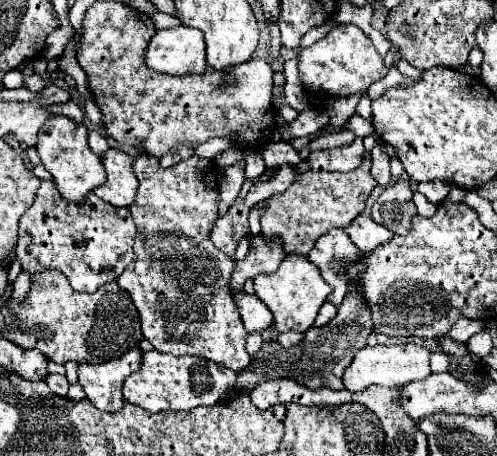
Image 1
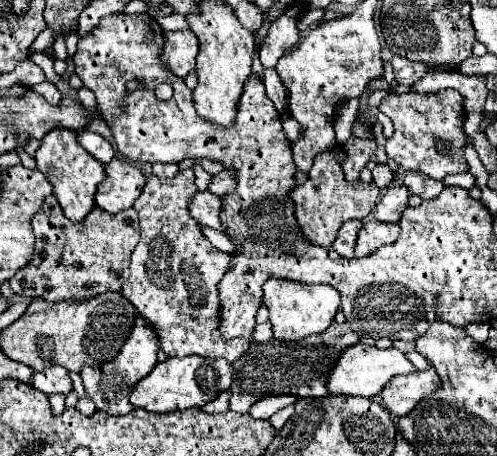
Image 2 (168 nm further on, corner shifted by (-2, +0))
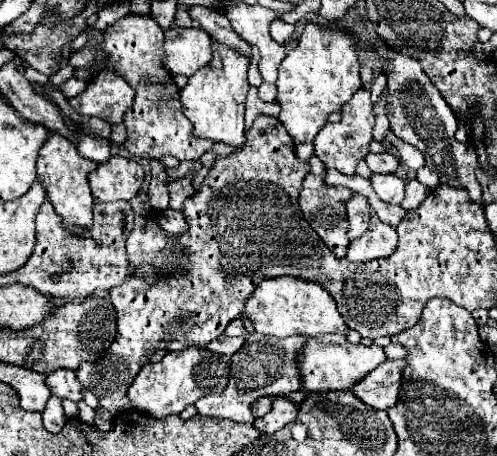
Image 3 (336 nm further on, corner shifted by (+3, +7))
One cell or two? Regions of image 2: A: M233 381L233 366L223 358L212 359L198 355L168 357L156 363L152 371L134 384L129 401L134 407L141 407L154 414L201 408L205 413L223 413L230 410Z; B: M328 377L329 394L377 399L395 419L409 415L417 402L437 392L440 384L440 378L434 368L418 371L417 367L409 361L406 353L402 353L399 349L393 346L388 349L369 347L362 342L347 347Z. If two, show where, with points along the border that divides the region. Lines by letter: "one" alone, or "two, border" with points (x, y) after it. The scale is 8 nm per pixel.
A: two, border (229, 389), (222, 390), (201, 408)
B: two, border (417, 371), (409, 374), (398, 374), (391, 378), (381, 388), (376, 396), (377, 398)

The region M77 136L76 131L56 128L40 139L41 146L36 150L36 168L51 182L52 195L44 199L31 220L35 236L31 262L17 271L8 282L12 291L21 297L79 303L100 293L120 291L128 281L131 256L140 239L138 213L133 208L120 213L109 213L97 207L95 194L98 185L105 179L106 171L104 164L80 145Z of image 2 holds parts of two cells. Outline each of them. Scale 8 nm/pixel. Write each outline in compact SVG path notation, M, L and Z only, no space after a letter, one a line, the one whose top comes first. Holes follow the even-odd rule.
M62 128L49 131L48 135L40 139L41 146L36 150L35 161L36 168L51 182L52 195L61 205L65 218L81 222L96 204L95 194L98 185L105 179L106 171L104 164L80 145L77 136L76 131Z
M49 195L33 215L31 228L35 236L31 262L8 282L17 295L79 303L100 293L120 291L128 281L131 256L140 239L138 213L133 208L109 213L95 204L83 221L74 222L65 218L55 195Z

